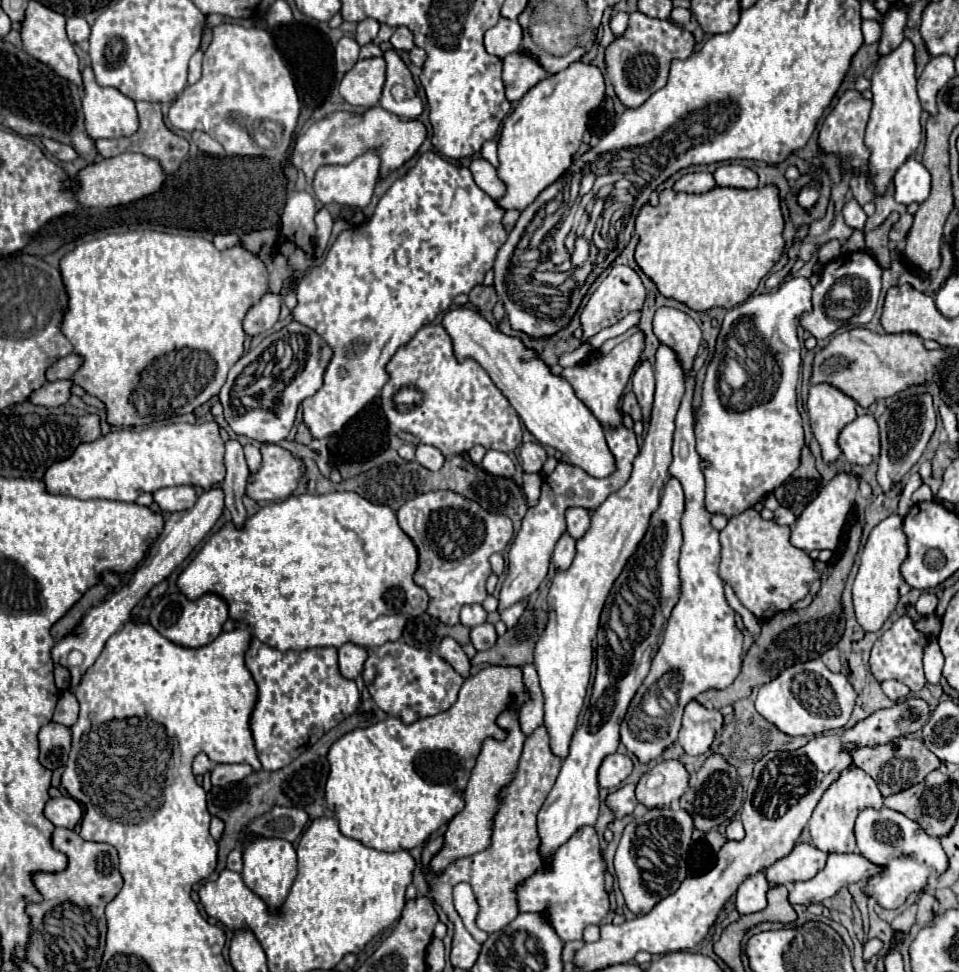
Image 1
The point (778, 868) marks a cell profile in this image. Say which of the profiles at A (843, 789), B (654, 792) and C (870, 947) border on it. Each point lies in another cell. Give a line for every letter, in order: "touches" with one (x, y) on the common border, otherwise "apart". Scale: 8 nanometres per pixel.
A: touches (817, 847)
B: apart
C: apart

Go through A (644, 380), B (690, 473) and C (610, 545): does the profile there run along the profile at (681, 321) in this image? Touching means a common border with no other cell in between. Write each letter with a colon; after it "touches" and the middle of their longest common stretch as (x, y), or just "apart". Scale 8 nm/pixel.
A: apart
B: touches (692, 367)
C: touches (676, 357)

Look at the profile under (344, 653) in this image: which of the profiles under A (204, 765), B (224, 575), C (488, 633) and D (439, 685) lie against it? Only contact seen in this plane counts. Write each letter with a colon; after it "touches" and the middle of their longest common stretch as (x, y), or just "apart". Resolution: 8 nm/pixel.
A: apart
B: touches (353, 644)
C: apart
D: touches (365, 661)

